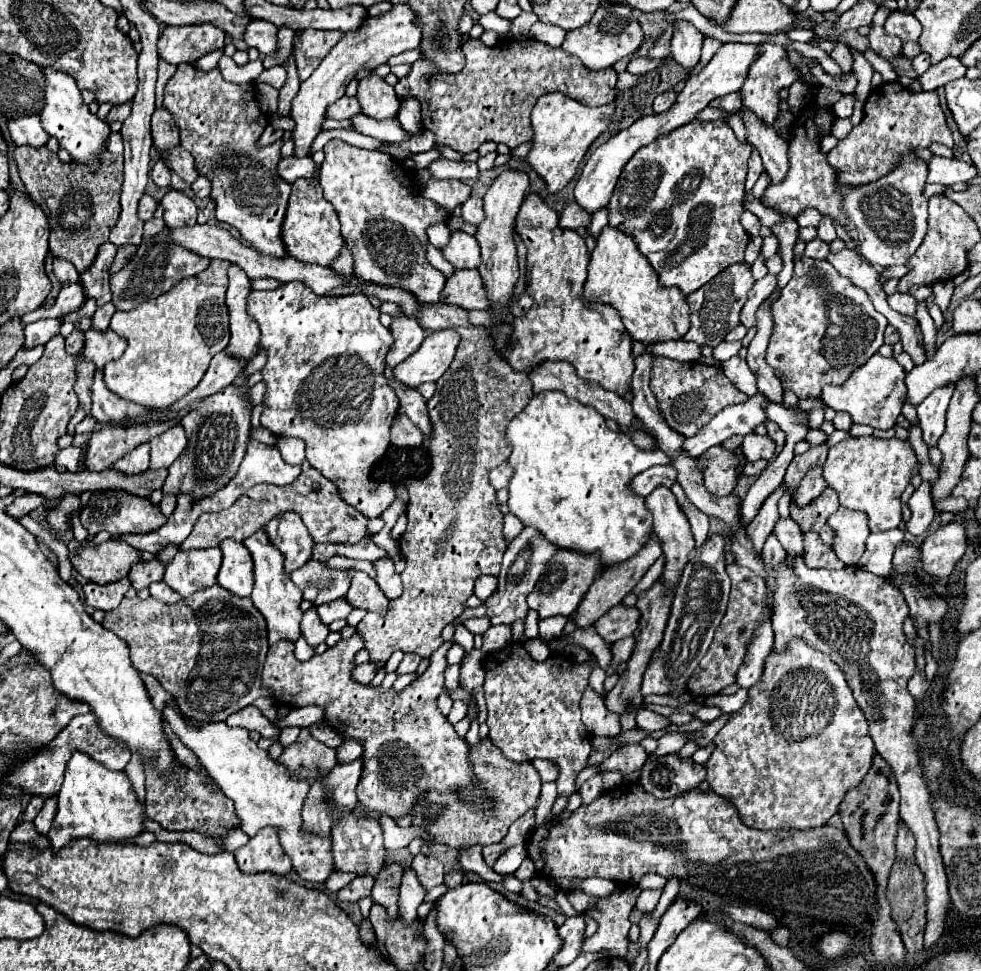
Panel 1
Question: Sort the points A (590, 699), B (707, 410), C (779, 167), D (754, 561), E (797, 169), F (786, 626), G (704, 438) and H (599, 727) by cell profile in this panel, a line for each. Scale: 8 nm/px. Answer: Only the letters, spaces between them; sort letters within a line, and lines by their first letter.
A H
B
C
D F
E
G

